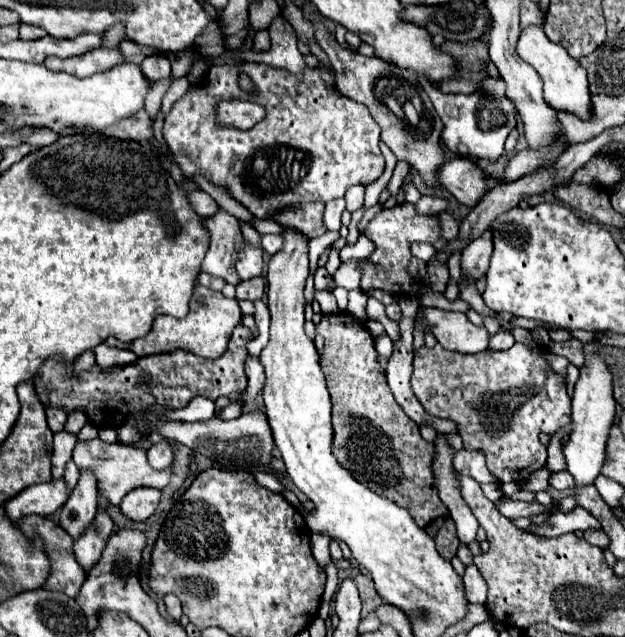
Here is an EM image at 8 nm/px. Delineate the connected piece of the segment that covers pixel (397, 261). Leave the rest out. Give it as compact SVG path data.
M402 204L394 206L390 210L382 210L376 218L372 218L364 230L364 236L374 242L374 252L360 262L360 288L370 290L370 288L380 288L388 290L396 296L406 296L414 294L414 278L408 274L408 264L412 258L410 244L412 242L426 242L434 244L442 238L440 232L440 220L438 214L420 214L414 204Z

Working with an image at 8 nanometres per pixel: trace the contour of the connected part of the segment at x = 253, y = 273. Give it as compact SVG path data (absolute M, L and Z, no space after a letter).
M248 242L244 246L244 250L238 254L236 260L236 270L240 280L250 280L262 274L262 248L252 248Z

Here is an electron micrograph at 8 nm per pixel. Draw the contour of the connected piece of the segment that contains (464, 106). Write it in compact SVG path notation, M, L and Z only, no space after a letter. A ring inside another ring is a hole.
M484 76L482 78L482 90L476 90L472 94L442 94L438 88L426 80L418 78L424 92L430 96L438 116L444 122L442 140L446 146L460 156L466 158L488 158L498 160L504 154L504 142L510 134L510 130L516 128L518 112L512 104L512 100L506 96L506 82L498 76Z

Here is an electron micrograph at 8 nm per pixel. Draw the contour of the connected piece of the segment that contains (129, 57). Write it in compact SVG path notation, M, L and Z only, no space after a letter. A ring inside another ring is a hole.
M129 40L121 42L118 50L120 50L120 54L122 54L122 58L124 58L126 62L132 62L137 65L140 65L146 56L158 52L158 50L154 50L154 48L138 46L138 44Z

